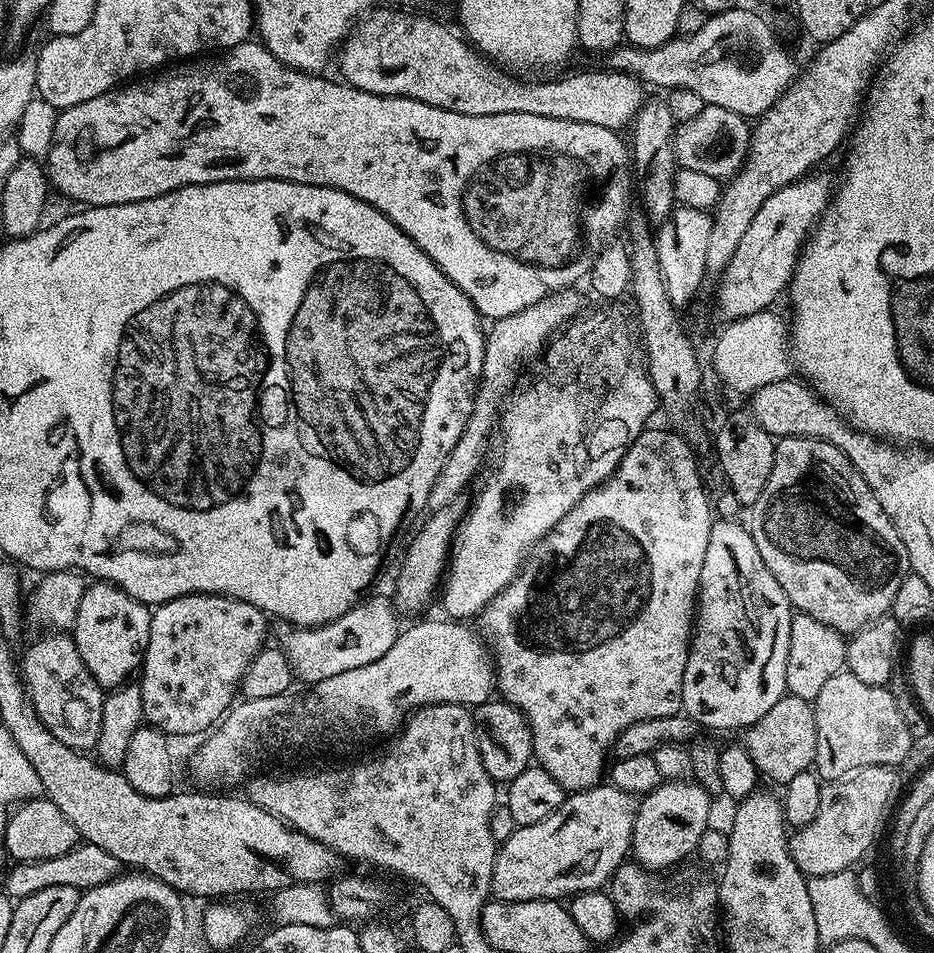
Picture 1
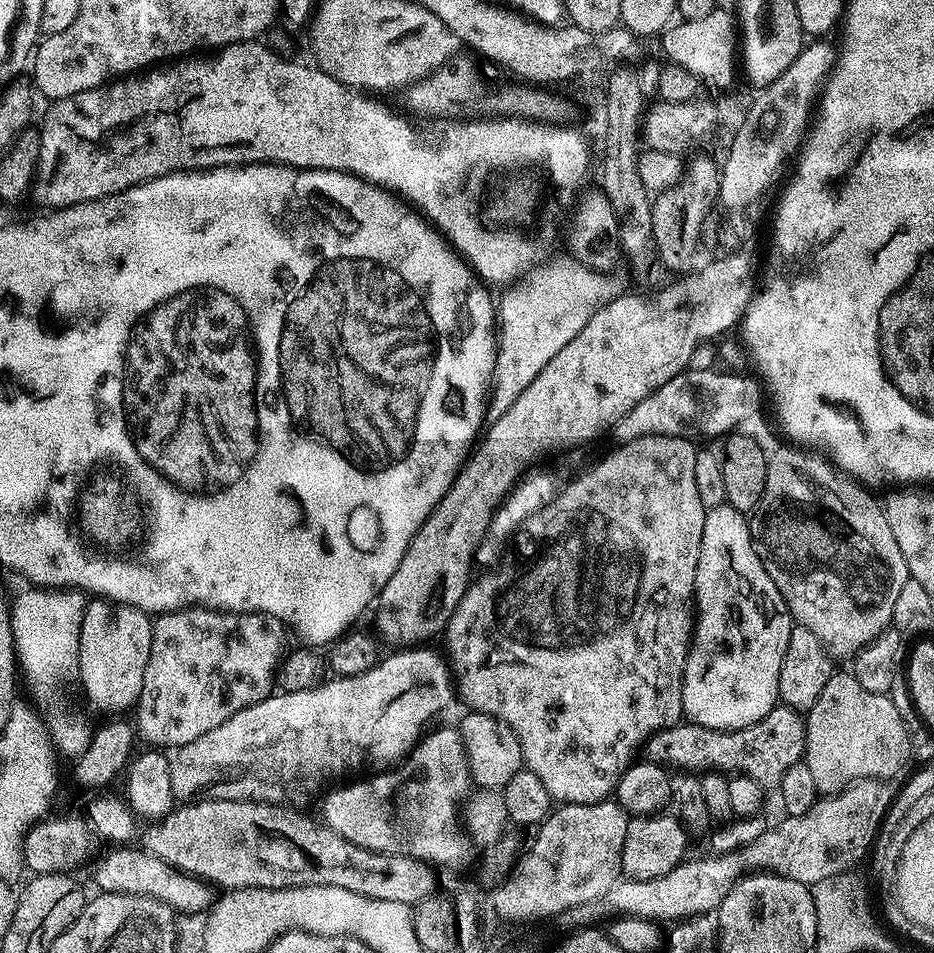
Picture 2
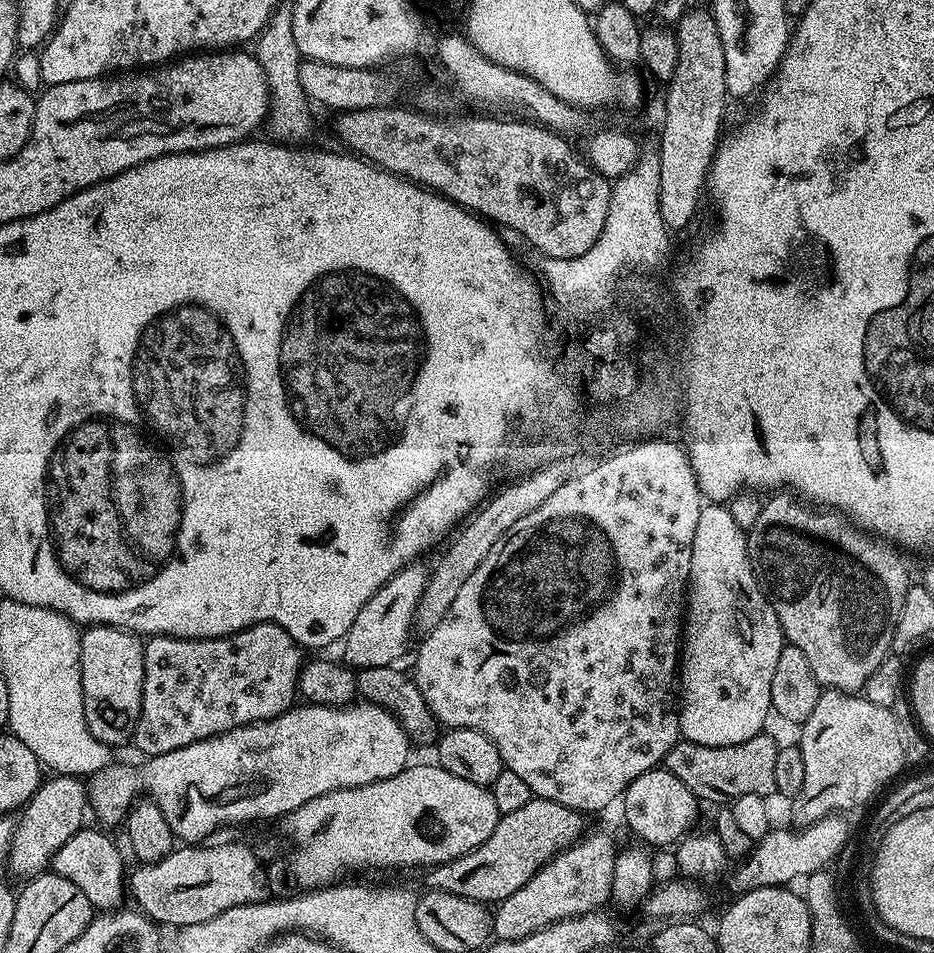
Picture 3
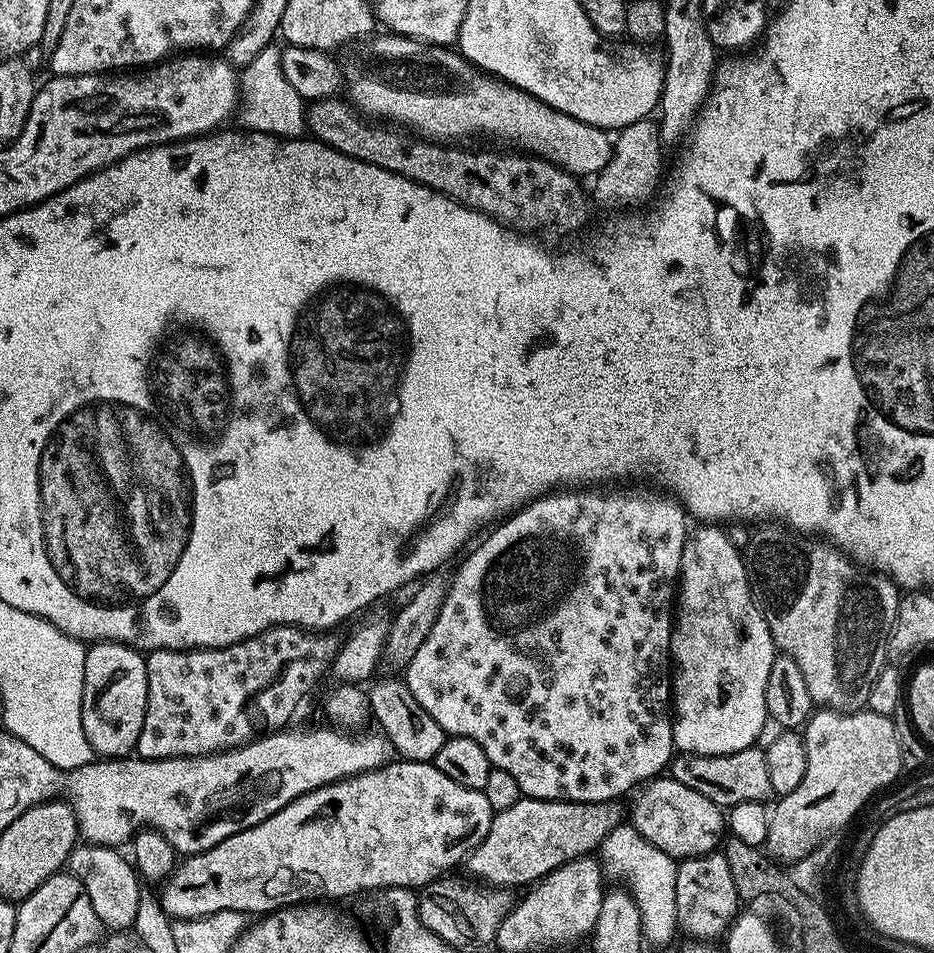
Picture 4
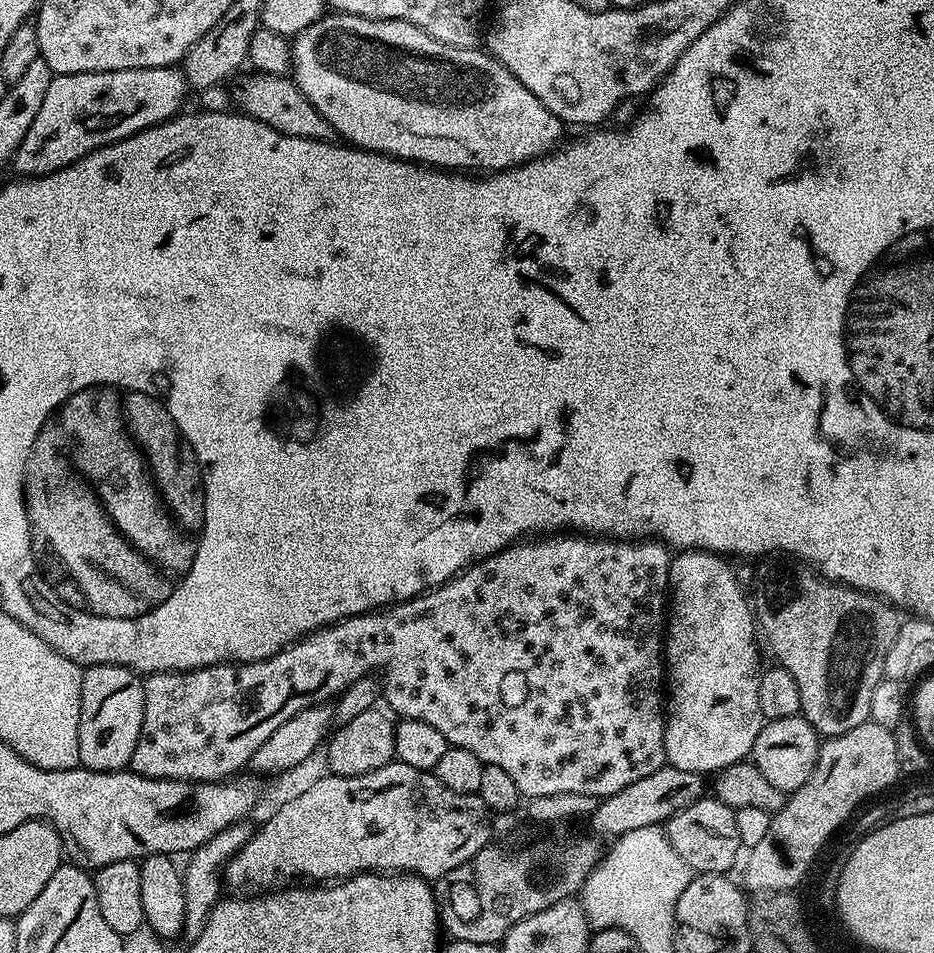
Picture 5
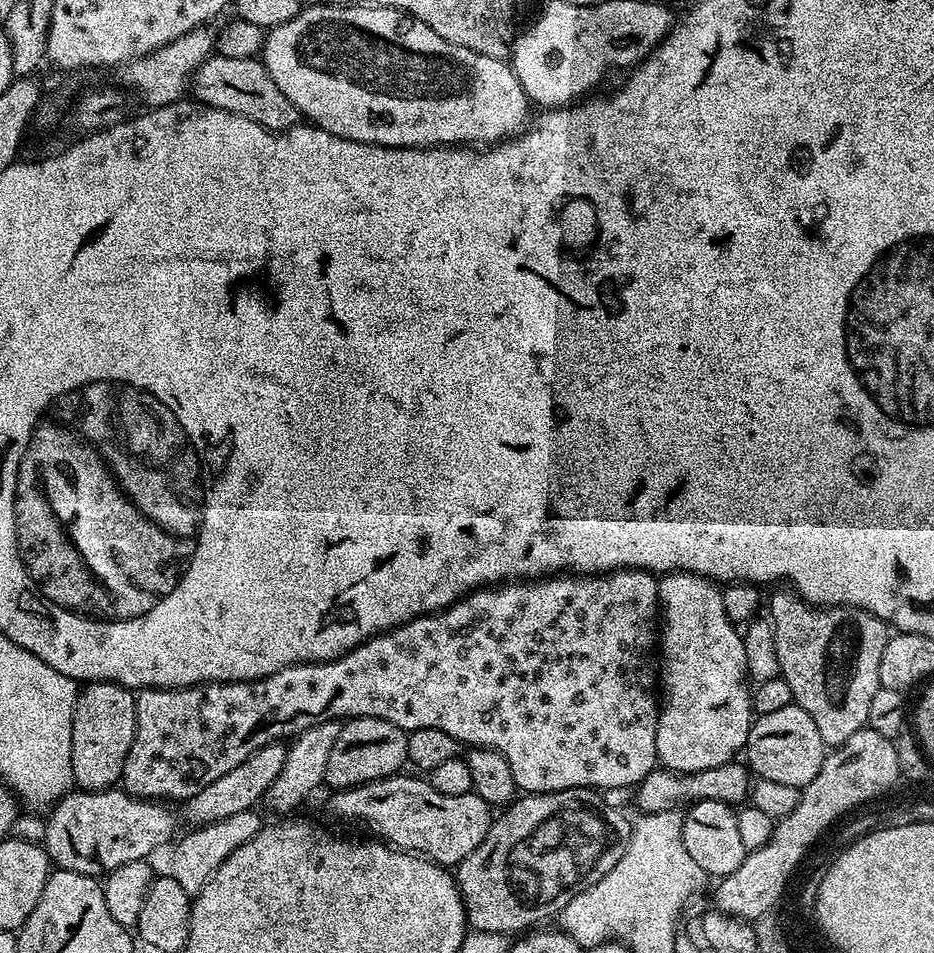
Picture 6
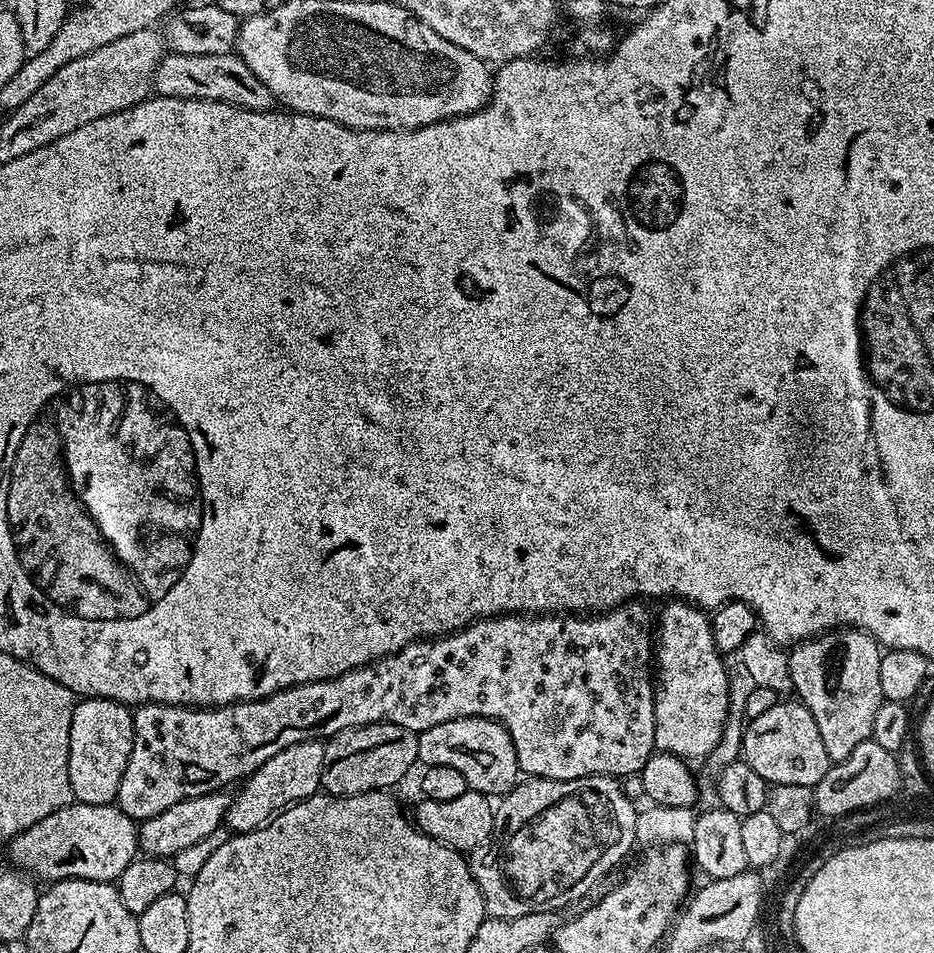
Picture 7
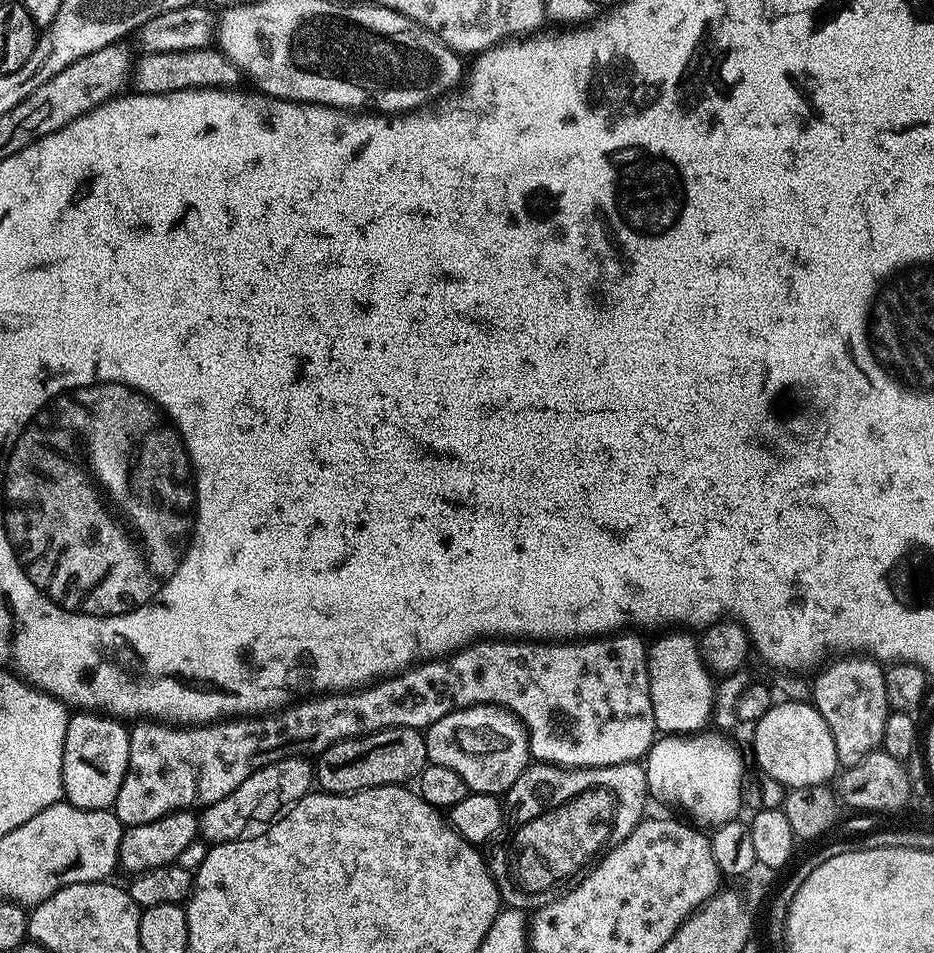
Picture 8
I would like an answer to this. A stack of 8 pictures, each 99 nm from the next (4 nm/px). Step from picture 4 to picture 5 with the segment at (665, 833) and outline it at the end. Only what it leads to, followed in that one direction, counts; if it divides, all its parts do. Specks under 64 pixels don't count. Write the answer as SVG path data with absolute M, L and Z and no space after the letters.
M701 798L695 800L690 806L683 808L676 816L671 816L666 821L666 831L668 841L678 854L682 854L682 862L686 862L692 867L693 873L701 872L723 872L729 871L728 867L736 860L736 855L741 855L742 845L738 838L738 822L736 821L736 809L721 800L715 798Z

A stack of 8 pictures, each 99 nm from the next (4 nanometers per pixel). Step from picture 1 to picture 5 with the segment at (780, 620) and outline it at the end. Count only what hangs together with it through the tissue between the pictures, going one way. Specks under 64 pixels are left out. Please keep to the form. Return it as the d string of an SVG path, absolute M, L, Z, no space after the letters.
M680 550L672 557L670 566L670 611L666 616L666 639L664 642L664 659L666 661L666 719L664 721L664 755L667 763L678 770L690 770L701 774L715 774L730 764L741 763L751 757L752 747L758 738L761 728L766 721L758 706L758 682L762 671L760 652L756 649L758 624L754 619L754 608L744 597L745 585L741 584L737 569L731 568L729 561L723 555L699 550Z

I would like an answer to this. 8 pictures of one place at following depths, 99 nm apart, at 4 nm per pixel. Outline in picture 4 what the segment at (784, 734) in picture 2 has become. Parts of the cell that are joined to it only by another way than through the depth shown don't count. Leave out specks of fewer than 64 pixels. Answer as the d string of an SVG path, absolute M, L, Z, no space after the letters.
M753 746L746 750L738 750L734 754L721 756L685 756L677 755L670 765L673 780L682 782L682 786L690 786L690 790L698 790L710 802L719 804L727 810L738 802L758 802L764 804L773 799L770 786L770 770L766 766L765 749Z

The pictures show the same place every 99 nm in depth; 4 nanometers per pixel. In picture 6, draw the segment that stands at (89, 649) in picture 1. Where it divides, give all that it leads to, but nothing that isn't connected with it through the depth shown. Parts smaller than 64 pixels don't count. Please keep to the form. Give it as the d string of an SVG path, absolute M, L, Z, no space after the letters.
M92 682L88 688L76 697L74 710L74 726L72 727L72 778L77 789L85 792L103 792L121 783L126 766L126 754L130 754L130 746L134 742L136 729L136 697L133 689L123 688L121 684Z

